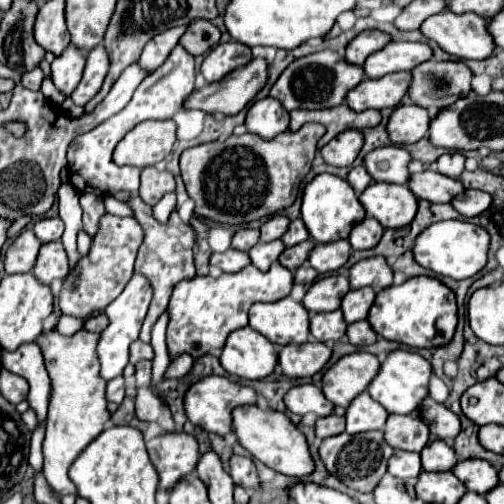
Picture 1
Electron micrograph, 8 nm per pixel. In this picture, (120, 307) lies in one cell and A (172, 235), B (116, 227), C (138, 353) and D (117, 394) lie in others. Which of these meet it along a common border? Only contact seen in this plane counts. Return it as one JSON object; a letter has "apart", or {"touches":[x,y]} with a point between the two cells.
{"A":{"touches":[149,302]},"B":{"touches":[120,293]},"C":{"touches":[129,348]},"D":{"touches":[114,377]}}

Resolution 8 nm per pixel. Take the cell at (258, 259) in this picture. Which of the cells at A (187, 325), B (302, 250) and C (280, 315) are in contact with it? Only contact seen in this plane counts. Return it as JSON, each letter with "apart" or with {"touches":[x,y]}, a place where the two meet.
{"A":{"touches":[260,269]},"B":{"touches":[281,254]},"C":"apart"}

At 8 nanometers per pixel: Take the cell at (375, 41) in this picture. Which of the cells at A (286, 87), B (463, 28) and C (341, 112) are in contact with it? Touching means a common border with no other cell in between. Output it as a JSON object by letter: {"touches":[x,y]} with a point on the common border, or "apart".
{"A":{"touches":[349,62]},"B":"apart","C":"apart"}

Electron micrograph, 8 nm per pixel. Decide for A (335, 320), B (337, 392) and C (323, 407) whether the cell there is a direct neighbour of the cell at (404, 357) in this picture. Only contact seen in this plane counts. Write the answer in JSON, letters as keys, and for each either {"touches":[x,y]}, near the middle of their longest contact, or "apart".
{"A":"apart","B":{"touches":[375,375]},"C":"apart"}

